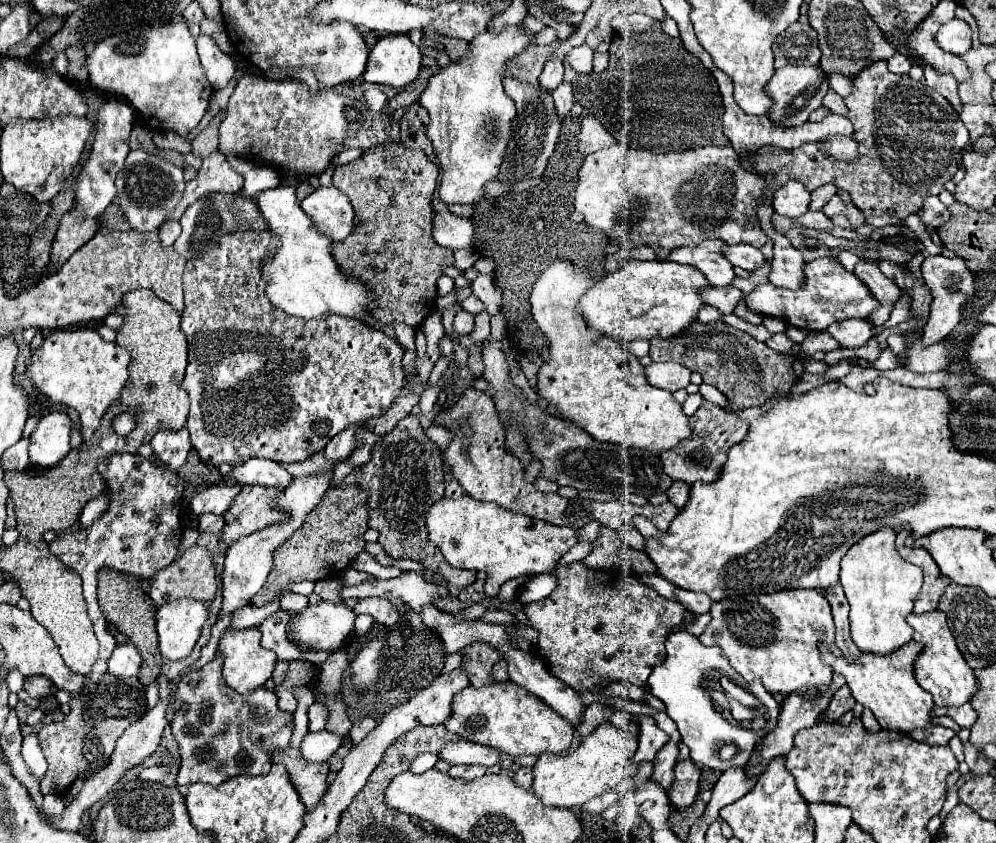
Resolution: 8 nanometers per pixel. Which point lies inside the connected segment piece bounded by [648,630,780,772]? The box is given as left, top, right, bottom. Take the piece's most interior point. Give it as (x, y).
(680, 681)

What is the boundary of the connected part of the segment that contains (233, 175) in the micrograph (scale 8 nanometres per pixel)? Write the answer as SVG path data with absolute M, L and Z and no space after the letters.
M216 150L214 154L204 158L204 164L198 170L196 178L186 182L186 190L184 190L180 202L176 204L174 212L168 214L168 220L170 218L178 220L192 202L196 202L198 198L202 198L206 194L212 194L212 192L236 194L242 190L242 184L244 184L242 174L238 174L230 166L230 162L224 158L224 154Z

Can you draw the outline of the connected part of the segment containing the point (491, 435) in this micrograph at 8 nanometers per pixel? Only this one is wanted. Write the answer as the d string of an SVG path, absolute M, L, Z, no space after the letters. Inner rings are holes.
M470 388L466 390L460 400L450 406L448 410L436 414L436 418L432 420L434 426L444 426L452 432L452 440L448 444L448 448L444 450L444 464L448 466L448 470L454 474L454 478L458 478L460 486L476 500L482 502L496 502L498 506L510 510L510 512L520 512L526 514L530 518L538 518L550 524L558 524L558 526L574 526L580 528L592 520L598 520L600 524L612 528L612 530L620 530L626 522L632 522L636 516L644 516L650 518L650 522L654 522L654 526L658 530L666 530L670 526L670 522L676 518L678 510L672 502L660 504L660 506L636 506L630 502L594 502L594 500L566 500L560 494L544 494L538 492L530 482L526 482L524 478L524 468L520 464L520 460L510 454L504 446L504 428L498 420L496 408L492 404L492 398L486 396L484 392ZM460 420L466 420L472 426L472 452L466 454L464 458L464 446L462 446L462 428L460 428Z

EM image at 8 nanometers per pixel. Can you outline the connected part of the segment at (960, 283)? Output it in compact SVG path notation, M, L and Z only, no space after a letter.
M942 254L924 258L922 276L926 286L932 290L932 298L934 298L930 304L930 318L924 326L924 344L934 344L938 340L944 340L960 324L968 300L976 294L976 276L968 270L966 260L958 256L946 258Z

